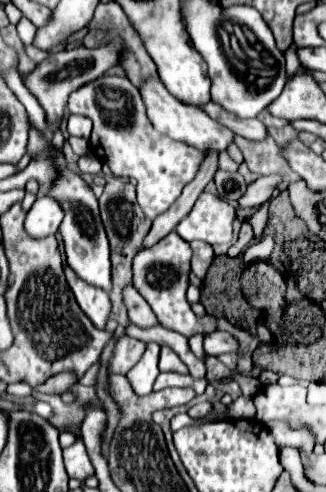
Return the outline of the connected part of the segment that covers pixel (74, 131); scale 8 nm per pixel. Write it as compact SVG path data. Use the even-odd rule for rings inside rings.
M70 115L66 121L66 131L68 131L68 135L88 139L90 131L92 131L92 121L84 115Z

